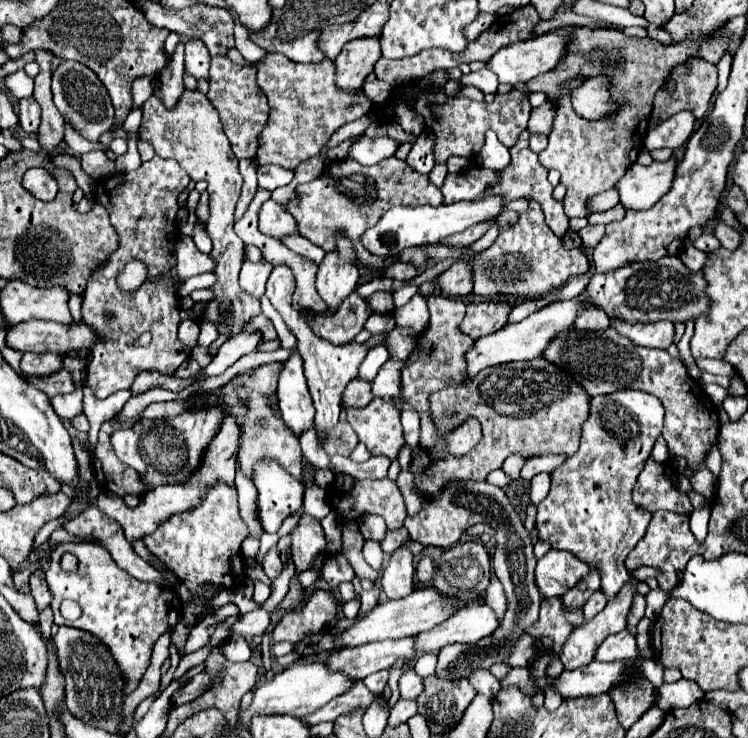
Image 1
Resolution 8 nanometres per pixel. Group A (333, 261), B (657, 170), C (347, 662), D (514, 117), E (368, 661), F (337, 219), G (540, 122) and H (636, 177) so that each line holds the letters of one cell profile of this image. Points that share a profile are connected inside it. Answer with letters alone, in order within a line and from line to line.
A
B H
C E
D
F
G

